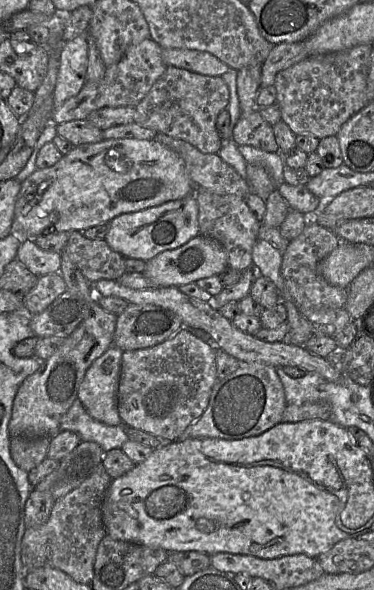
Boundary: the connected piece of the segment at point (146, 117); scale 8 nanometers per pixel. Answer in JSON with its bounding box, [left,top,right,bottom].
[134,66,229,153]

